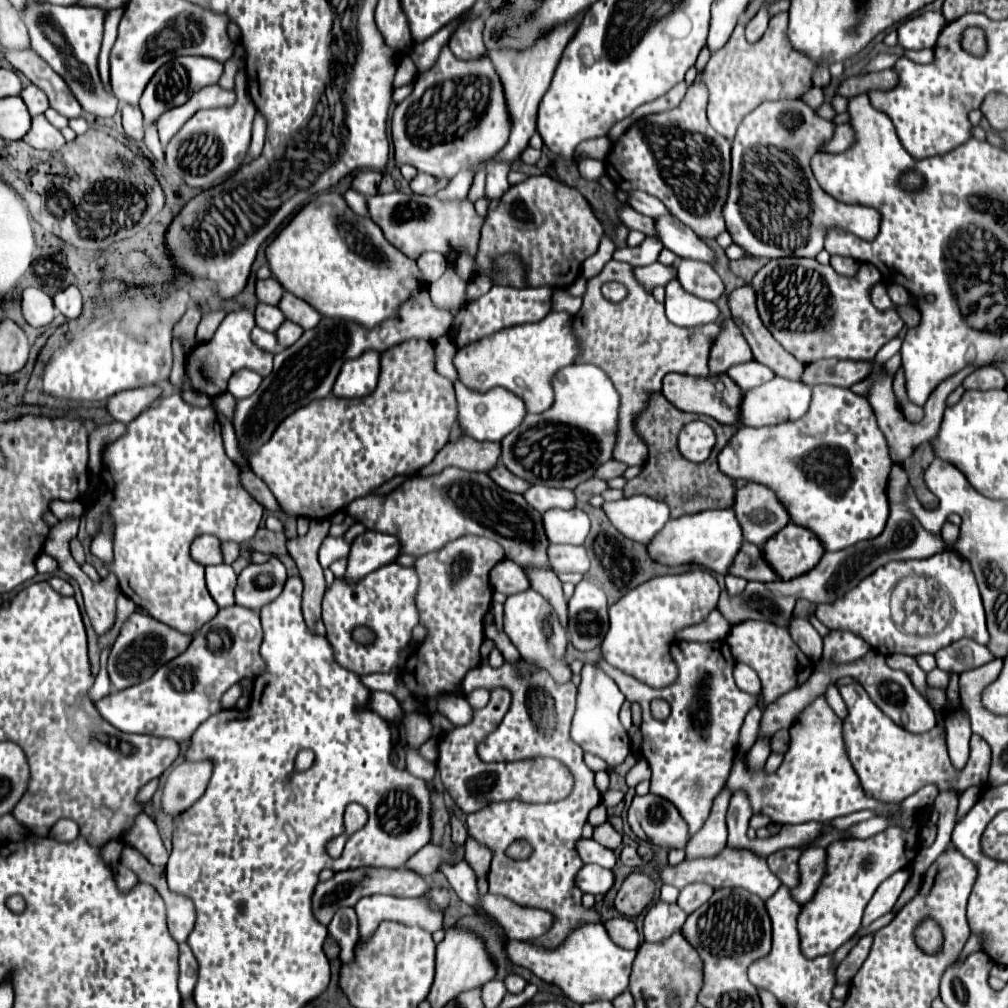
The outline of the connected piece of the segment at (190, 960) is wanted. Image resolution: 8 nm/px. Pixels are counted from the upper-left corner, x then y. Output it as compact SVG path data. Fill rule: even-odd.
M186 942L179 944L178 990L182 998L193 996L198 978L198 963Z

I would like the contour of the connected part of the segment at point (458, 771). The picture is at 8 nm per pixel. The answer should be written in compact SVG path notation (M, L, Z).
M496 687L490 695L490 701L482 709L472 711L472 721L468 725L458 725L452 731L444 733L438 739L438 773L442 783L450 791L454 805L462 809L466 815L480 811L482 807L494 801L508 801L518 799L526 803L548 803L564 799L572 791L572 773L564 763L552 757L534 757L516 763L482 763L476 755L476 745L490 733L506 711L510 709L510 691L504 687Z

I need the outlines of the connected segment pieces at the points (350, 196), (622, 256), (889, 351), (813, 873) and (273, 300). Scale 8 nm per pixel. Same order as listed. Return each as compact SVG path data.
M348 189L348 191L344 193L344 201L346 201L346 205L348 205L352 211L356 211L358 215L366 215L366 213L368 213L368 211L366 211L366 199L364 199L364 195L358 195L356 191Z
M646 237L638 247L624 247L624 249L616 249L614 257L618 261L626 261L632 267L640 267L640 265L650 265L658 259L660 251L662 251L662 243L658 239L650 239Z
M894 337L892 341L888 341L888 343L878 351L876 359L882 359L882 363L888 361L892 355L896 355L896 353L900 351L900 345L902 345L902 339L900 339L900 337Z
M808 847L802 851L800 871L802 871L802 883L792 891L794 899L798 903L808 903L816 895L824 875L826 875L826 849L822 847Z
M274 277L264 279L264 281L256 281L256 295L262 303L278 305L282 295L284 295L284 287Z

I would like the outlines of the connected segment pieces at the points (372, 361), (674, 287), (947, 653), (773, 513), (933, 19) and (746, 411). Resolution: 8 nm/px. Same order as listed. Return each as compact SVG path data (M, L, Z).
M366 351L356 359L348 359L334 383L334 395L346 399L360 399L376 389L380 373L380 355Z
M674 279L666 285L666 315L674 325L700 327L716 323L718 307L714 303L694 299L694 295L686 293L682 285Z
M958 639L936 653L938 667L956 675L982 667L992 659L992 651L986 645L978 645L974 639Z
M748 483L736 491L734 511L746 531L746 541L764 545L790 523L790 513L772 489L760 483Z
M926 11L922 15L916 15L902 23L898 27L898 45L902 49L934 49L934 43L940 35L940 31L946 27L944 15L936 11Z
M774 377L770 383L756 387L754 391L746 391L742 399L742 425L748 427L764 427L764 425L778 425L786 421L796 421L808 413L812 397L812 387L802 381L790 381L782 377Z

